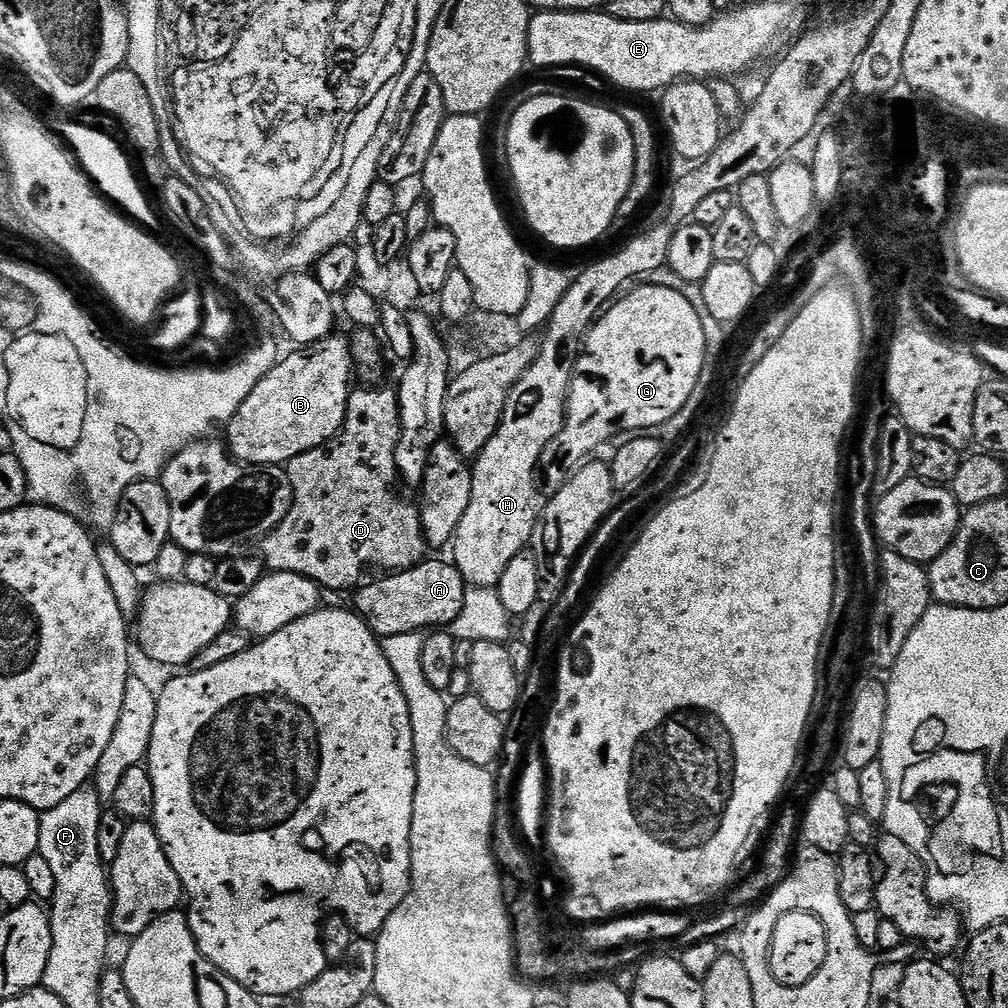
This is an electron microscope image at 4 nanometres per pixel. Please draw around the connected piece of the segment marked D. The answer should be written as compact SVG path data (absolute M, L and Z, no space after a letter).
M362 386L348 393L348 409L339 435L316 449L298 454L286 464L292 487L292 505L282 522L259 541L262 560L273 572L302 574L321 589L355 589L365 579L367 568L384 568L385 573L400 572L425 559L426 545L420 509L396 493L398 473L394 450L400 433L400 398L395 387Z

